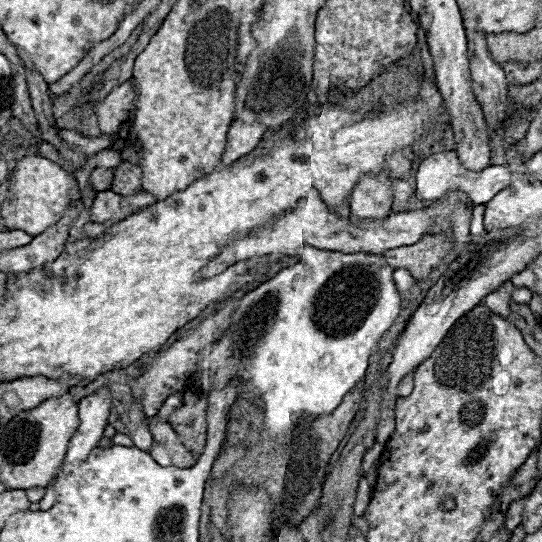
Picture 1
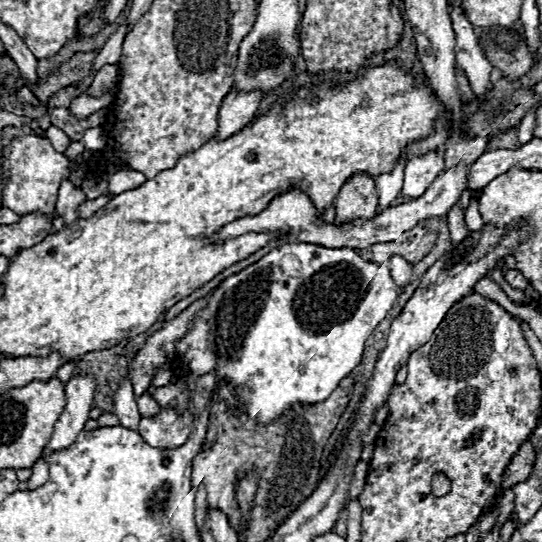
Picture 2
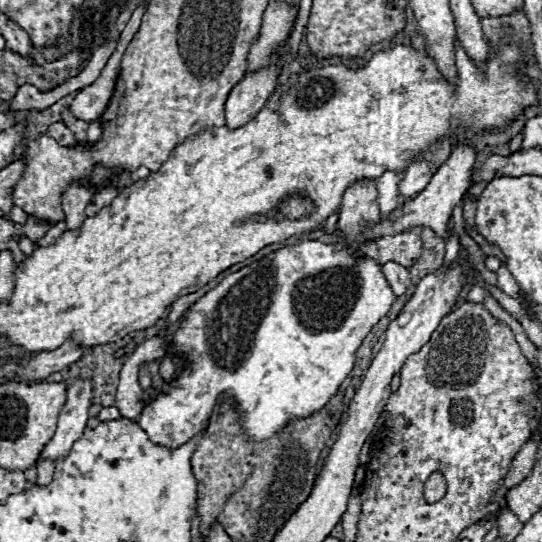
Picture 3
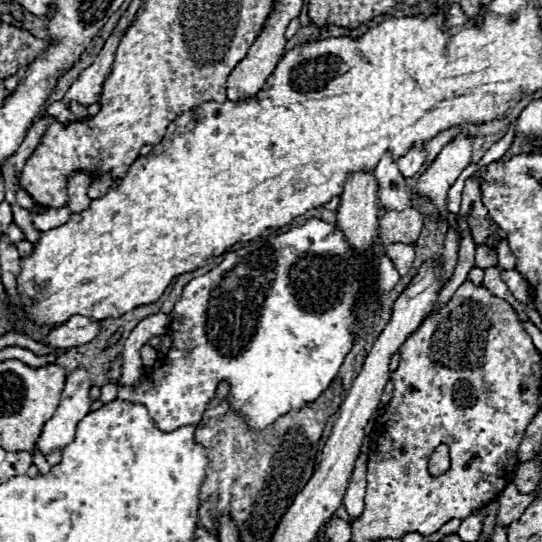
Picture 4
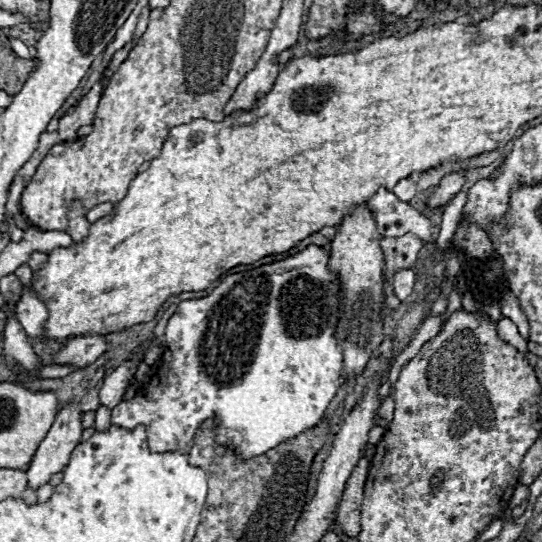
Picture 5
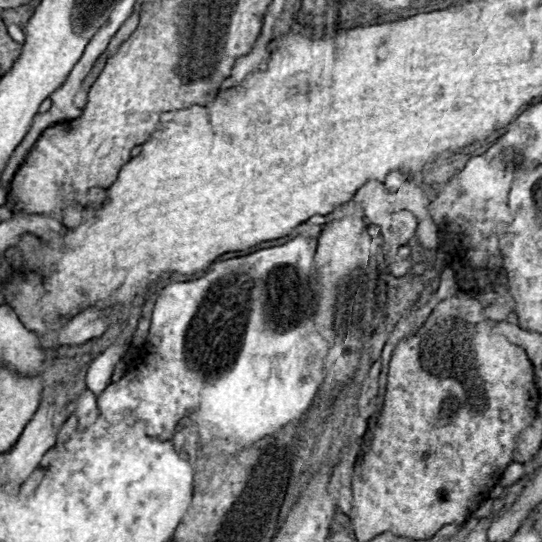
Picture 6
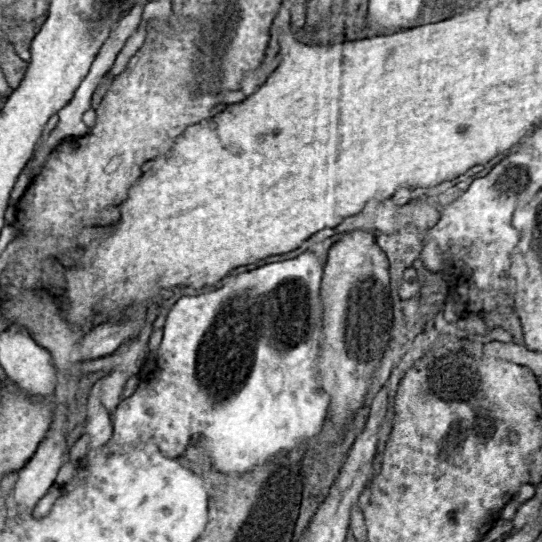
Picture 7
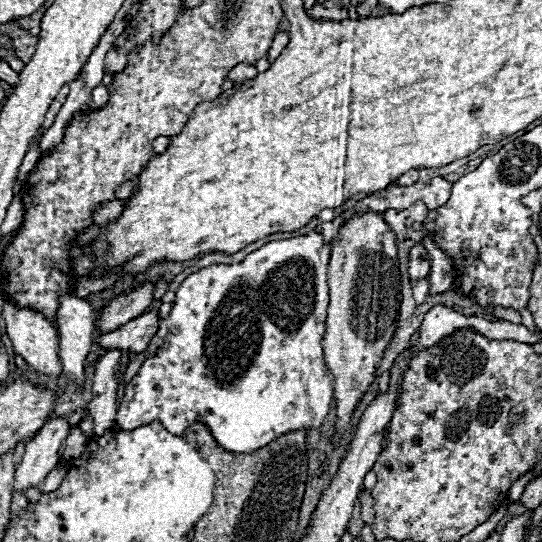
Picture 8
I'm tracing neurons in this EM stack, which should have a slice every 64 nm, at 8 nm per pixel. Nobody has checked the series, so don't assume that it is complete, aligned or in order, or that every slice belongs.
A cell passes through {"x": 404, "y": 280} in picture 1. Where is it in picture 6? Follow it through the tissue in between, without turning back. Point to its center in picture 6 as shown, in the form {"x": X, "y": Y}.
{"x": 402, "y": 265}

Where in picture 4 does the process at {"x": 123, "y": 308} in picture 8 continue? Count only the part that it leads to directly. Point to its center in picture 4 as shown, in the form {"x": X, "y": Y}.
{"x": 78, "y": 330}

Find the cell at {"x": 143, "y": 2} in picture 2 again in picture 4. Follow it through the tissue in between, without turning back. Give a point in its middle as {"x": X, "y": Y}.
{"x": 88, "y": 90}

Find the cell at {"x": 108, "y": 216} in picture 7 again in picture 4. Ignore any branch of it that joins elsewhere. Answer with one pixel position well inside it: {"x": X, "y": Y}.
{"x": 101, "y": 185}

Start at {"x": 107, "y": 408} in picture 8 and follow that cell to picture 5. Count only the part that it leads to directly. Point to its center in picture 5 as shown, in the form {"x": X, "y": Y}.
{"x": 103, "y": 417}

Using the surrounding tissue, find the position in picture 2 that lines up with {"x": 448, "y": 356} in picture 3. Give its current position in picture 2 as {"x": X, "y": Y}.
{"x": 452, "y": 351}

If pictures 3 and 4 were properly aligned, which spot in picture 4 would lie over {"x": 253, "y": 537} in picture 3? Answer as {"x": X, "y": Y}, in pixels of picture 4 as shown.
{"x": 257, "y": 515}

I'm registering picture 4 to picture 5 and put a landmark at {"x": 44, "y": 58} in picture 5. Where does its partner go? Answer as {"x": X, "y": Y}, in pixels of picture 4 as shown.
{"x": 45, "y": 37}

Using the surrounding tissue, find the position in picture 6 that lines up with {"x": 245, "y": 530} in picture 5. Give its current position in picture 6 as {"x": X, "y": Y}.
{"x": 230, "y": 516}

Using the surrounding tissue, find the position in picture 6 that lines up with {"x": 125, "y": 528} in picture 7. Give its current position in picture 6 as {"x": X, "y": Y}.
{"x": 110, "y": 512}

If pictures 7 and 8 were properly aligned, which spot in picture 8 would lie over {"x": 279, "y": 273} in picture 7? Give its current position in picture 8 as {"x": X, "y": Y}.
{"x": 288, "y": 250}

